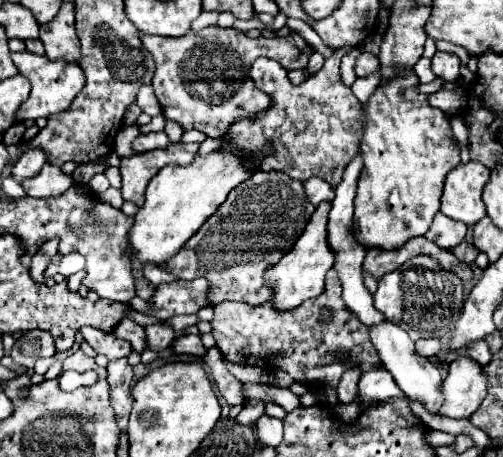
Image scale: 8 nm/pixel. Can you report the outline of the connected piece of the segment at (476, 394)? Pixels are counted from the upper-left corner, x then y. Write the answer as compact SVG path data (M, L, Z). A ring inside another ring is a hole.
M461 358L449 364L449 374L443 380L443 404L441 416L469 418L487 394L487 376L483 368L469 358Z

